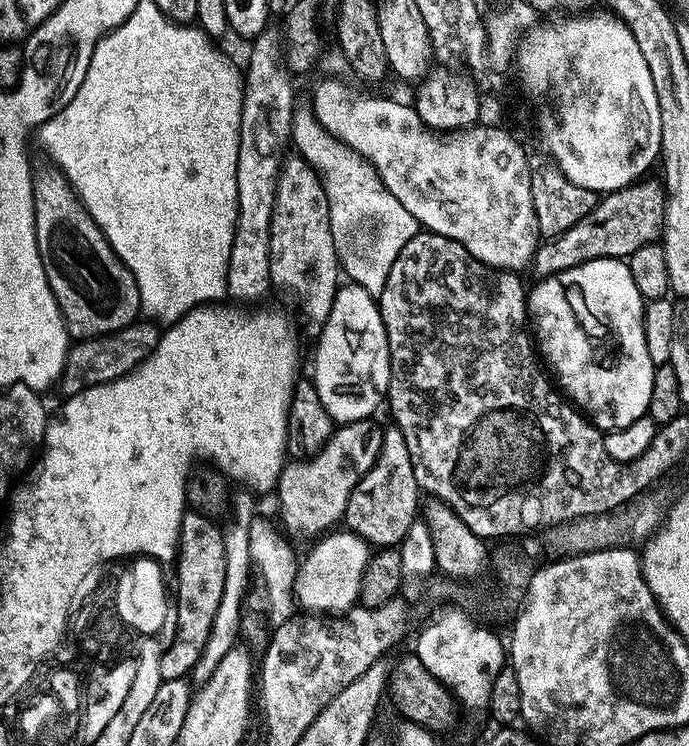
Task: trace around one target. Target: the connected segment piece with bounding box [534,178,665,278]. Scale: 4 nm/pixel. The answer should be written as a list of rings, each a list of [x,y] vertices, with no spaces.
[[[641,178],[616,192],[607,193],[597,199],[594,210],[590,210],[582,222],[574,222],[574,226],[560,236],[545,239],[536,249],[535,275],[540,278],[553,276],[562,270],[607,256],[627,258],[634,254],[634,250],[657,243],[664,230],[664,186],[659,179],[648,179]]]

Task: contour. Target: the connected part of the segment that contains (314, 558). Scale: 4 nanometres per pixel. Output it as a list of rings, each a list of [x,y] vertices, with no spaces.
[[[347,530],[327,533],[319,540],[297,567],[293,591],[295,601],[308,612],[340,614],[357,603],[361,576],[370,557],[370,546],[360,536]]]

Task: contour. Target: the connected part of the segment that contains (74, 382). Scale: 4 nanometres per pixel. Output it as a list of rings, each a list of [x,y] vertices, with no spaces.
[[[140,320],[121,331],[112,332],[109,336],[73,343],[69,347],[63,374],[58,382],[59,388],[62,388],[62,396],[67,398],[92,385],[104,384],[124,376],[153,352],[159,337],[160,330],[157,325],[151,321]]]

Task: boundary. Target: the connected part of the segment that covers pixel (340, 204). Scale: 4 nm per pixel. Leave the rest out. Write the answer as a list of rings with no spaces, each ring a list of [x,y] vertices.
[[[297,107],[292,114],[291,143],[295,151],[318,174],[326,190],[330,206],[330,230],[339,267],[351,283],[362,286],[366,294],[377,298],[390,278],[394,258],[402,254],[402,246],[422,230],[419,222],[386,190],[382,178],[366,158],[342,143],[321,126],[311,107]]]

